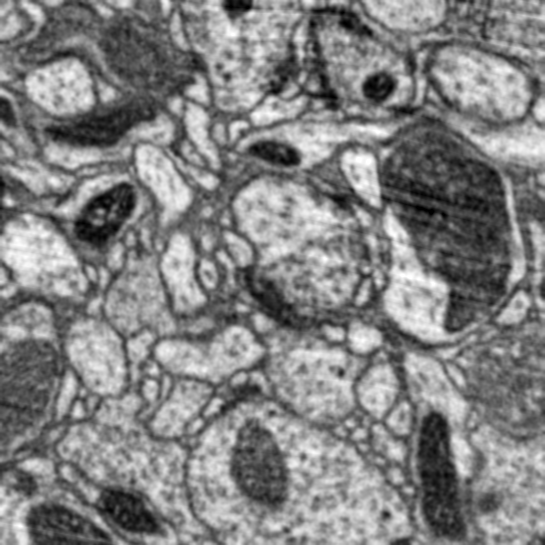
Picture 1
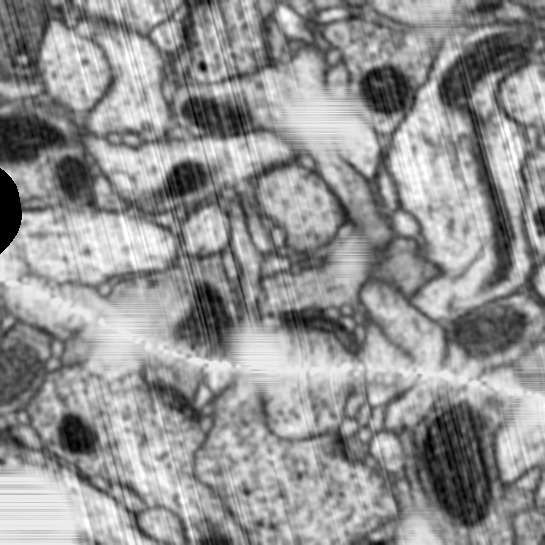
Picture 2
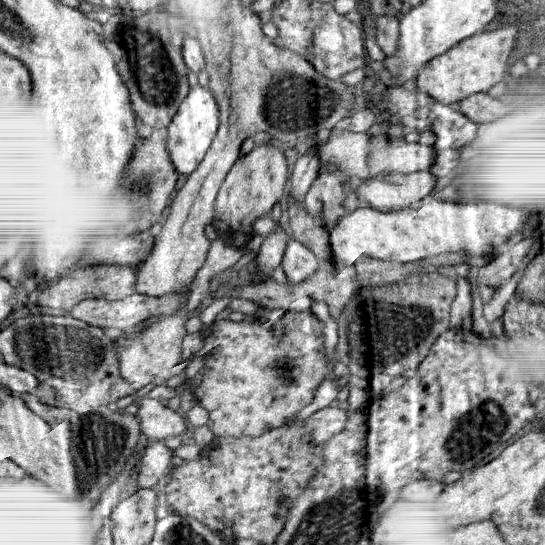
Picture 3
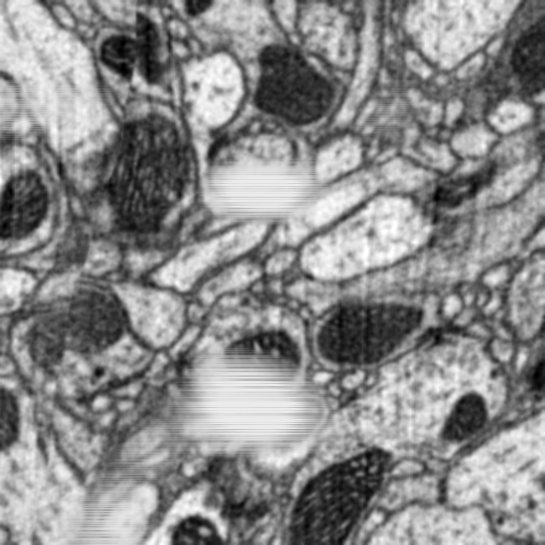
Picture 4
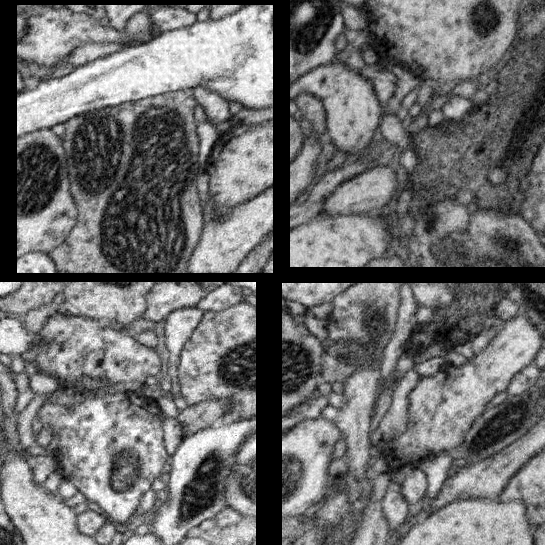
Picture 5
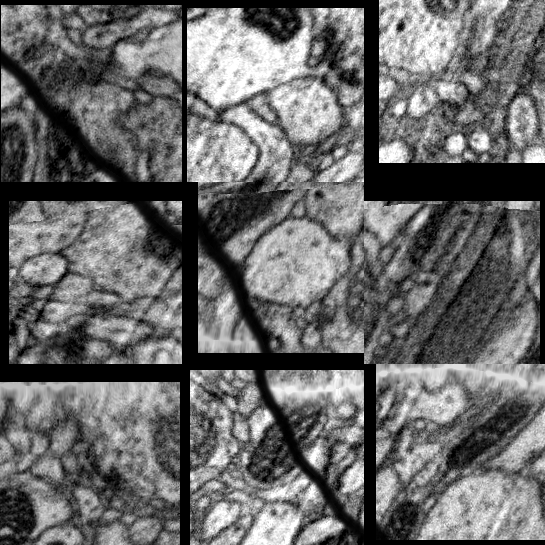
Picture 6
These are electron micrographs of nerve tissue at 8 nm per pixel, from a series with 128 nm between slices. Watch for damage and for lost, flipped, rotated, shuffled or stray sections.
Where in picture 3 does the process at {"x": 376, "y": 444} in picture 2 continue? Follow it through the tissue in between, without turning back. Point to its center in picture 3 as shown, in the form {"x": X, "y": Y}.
{"x": 154, "y": 465}

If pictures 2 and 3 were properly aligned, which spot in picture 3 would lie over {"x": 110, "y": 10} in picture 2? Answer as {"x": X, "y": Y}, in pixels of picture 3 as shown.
{"x": 437, "y": 20}

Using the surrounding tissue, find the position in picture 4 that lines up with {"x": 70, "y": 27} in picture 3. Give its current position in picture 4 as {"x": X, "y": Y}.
{"x": 66, "y": 45}

